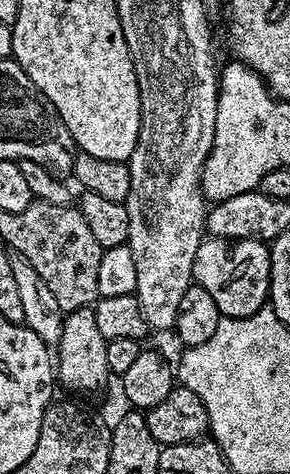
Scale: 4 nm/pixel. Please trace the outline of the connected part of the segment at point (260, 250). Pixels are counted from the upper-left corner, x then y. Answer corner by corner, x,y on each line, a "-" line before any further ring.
203,238
200,249
196,249
193,282
208,289
216,309
227,319
239,319
256,313
267,306
270,294
270,248
260,239
215,239

